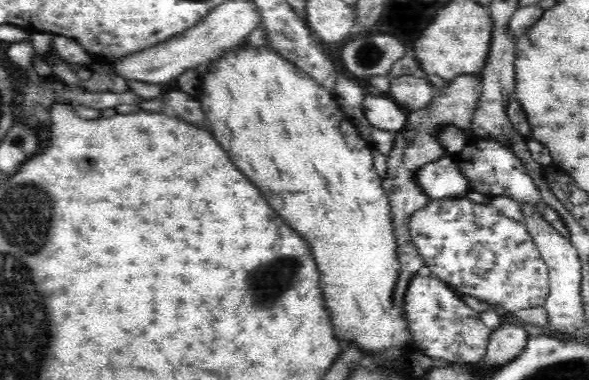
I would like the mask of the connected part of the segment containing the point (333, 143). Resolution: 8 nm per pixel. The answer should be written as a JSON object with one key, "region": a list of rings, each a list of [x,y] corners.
{"region":[[[245,40],[237,48],[229,51],[223,59],[217,59],[217,61],[219,61],[219,65],[209,65],[209,73],[203,77],[203,85],[199,91],[199,101],[203,105],[205,117],[211,125],[211,131],[217,137],[217,141],[225,147],[231,161],[261,189],[261,193],[265,195],[269,205],[275,211],[279,211],[279,215],[285,219],[289,228],[293,228],[311,244],[311,252],[317,259],[319,276],[323,282],[323,296],[325,296],[329,314],[333,317],[335,336],[343,341],[353,341],[351,345],[363,347],[367,353],[385,357],[385,363],[387,363],[387,359],[399,359],[403,347],[411,341],[411,337],[409,337],[408,325],[399,319],[404,311],[399,311],[397,307],[393,307],[394,289],[399,275],[397,242],[390,203],[385,190],[382,188],[382,178],[373,166],[373,148],[367,141],[363,140],[350,117],[342,113],[331,91],[321,88],[319,84],[311,83],[311,79],[307,79],[307,75],[303,75],[303,72],[295,64],[285,60],[283,55],[275,53],[271,47],[267,47],[267,44],[258,49],[249,46]]]}

